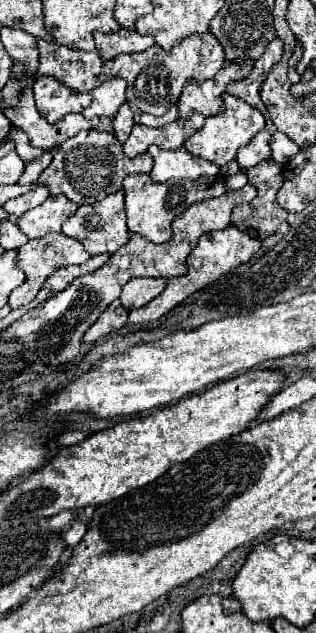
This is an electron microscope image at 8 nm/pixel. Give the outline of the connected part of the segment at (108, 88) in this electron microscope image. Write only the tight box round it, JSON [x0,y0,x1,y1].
[82,78,126,118]

